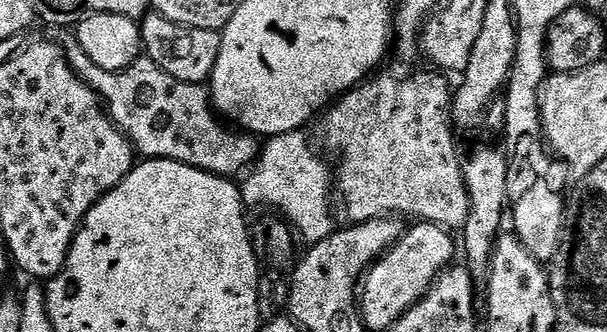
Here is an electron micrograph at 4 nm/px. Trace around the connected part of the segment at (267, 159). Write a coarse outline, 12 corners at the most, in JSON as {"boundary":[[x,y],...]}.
{"boundary":[[297,131],[271,138],[243,178],[305,242],[334,231],[334,173]]}

